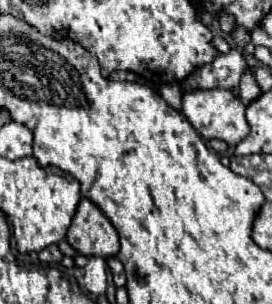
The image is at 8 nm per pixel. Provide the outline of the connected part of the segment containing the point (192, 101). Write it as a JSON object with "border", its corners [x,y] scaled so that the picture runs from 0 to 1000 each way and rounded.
{"border":[[[721,296],[721,303],[676,303],[669,316],[669,375],[691,388],[691,401],[765,461],[801,454],[824,461],[838,480],[868,480],[919,441],[919,414],[904,414],[904,382],[897,382],[904,349],[890,329],[860,309],[853,296]]]}

